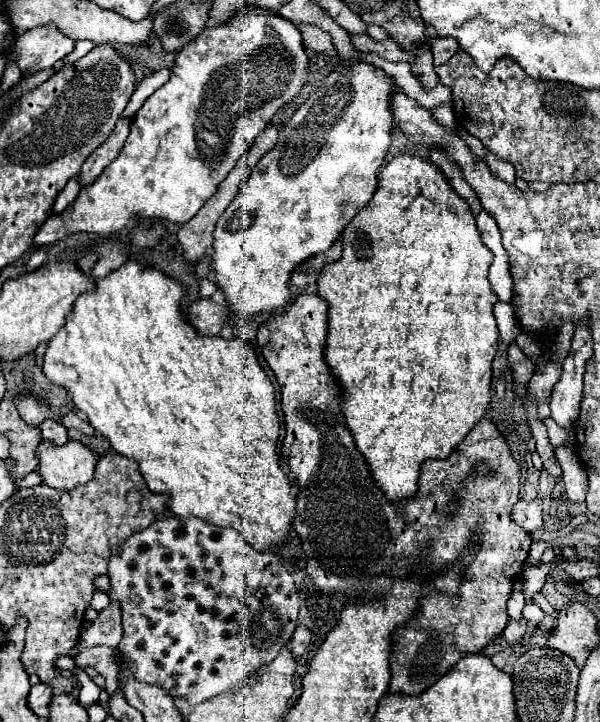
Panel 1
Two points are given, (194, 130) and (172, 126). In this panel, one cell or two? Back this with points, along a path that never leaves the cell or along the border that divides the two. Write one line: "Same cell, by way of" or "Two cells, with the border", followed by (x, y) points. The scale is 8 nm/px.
Same cell, by way of (181, 119)

